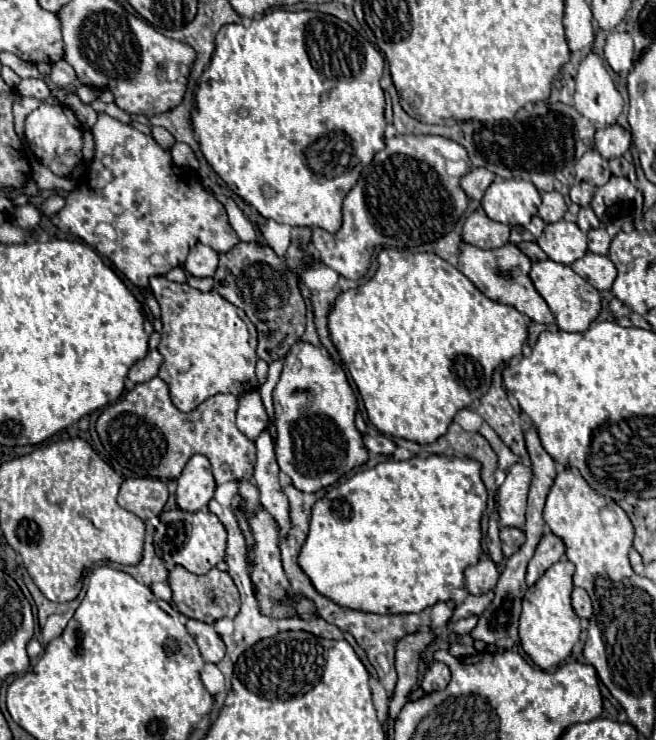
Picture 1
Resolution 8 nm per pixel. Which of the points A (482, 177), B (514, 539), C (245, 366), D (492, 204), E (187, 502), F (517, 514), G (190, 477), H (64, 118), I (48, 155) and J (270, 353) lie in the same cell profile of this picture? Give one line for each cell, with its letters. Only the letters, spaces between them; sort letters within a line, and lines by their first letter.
A
B
C
D
E G
F
H I
J

